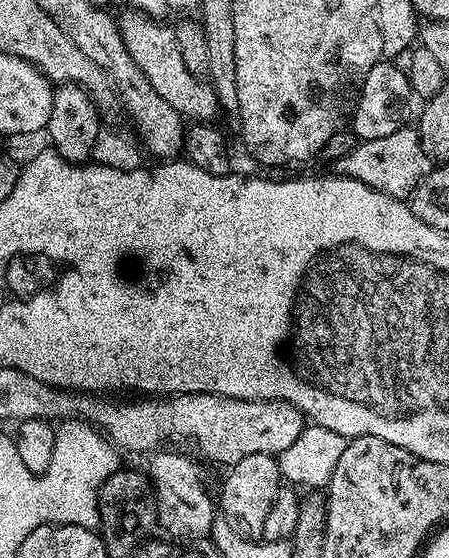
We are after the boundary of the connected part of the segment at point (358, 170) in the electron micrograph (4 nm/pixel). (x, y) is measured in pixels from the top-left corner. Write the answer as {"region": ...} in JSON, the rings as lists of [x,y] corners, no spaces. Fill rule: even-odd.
{"region":[[[406,124],[383,139],[359,141],[348,155],[340,157],[332,166],[333,173],[343,178],[360,180],[360,184],[368,184],[368,188],[376,188],[399,200],[409,199],[431,169],[432,160],[420,144],[417,129],[410,127],[409,130]]]}

